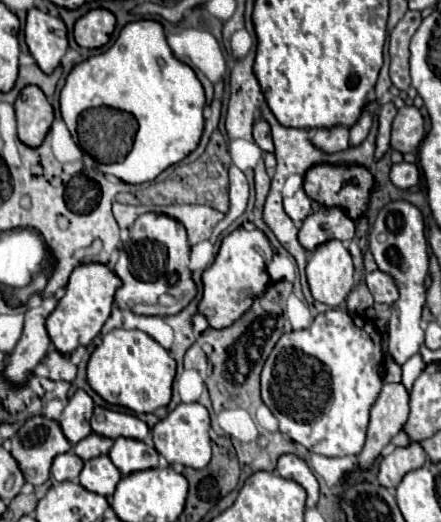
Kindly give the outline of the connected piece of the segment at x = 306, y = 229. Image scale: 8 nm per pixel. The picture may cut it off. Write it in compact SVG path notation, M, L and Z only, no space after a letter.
M321 206L319 212L307 216L299 230L299 242L305 250L313 252L329 240L351 240L355 238L355 220L347 216L343 208Z

